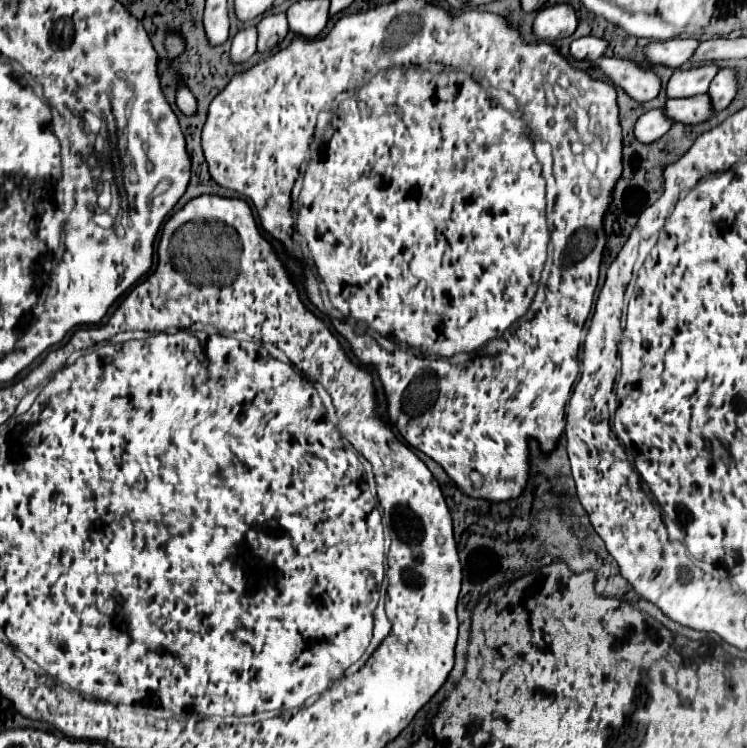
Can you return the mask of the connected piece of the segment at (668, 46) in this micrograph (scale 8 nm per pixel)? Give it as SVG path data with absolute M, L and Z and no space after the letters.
M669 39L669 41L653 41L645 47L645 61L655 65L663 63L667 67L681 67L685 65L695 49L699 47L697 39Z

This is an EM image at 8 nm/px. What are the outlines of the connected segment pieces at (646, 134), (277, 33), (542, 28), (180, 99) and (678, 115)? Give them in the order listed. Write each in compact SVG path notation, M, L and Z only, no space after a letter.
M651 109L639 117L635 123L635 137L643 143L653 143L661 139L673 125L673 119L665 115L665 109Z
M285 13L267 15L267 17L263 17L263 19L259 21L257 29L259 29L257 51L259 51L259 53L269 53L269 51L273 51L273 49L283 41L283 37L285 37L287 31L289 31L287 15L285 15Z
M569 3L545 7L537 13L533 23L533 33L541 41L557 41L571 37L579 25L577 13Z
M179 79L179 83L177 83L175 103L177 103L179 111L181 111L181 113L185 113L185 115L193 115L193 113L195 113L195 109L197 109L197 101L195 101L193 93L187 89L185 81L181 81L181 79Z
M707 93L693 95L687 99L669 99L665 107L667 113L675 117L675 121L683 121L683 123L703 123L715 115L711 97Z

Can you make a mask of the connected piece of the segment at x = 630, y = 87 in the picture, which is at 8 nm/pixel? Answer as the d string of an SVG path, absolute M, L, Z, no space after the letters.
M601 57L597 61L597 67L625 93L629 93L631 99L645 103L659 95L661 91L661 79L651 71L645 69L639 61L633 59L619 59L619 57Z

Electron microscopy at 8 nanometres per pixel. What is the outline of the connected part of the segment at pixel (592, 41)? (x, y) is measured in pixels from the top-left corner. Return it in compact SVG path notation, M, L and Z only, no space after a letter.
M581 37L571 43L571 55L579 61L597 61L609 47L607 39L601 37Z

